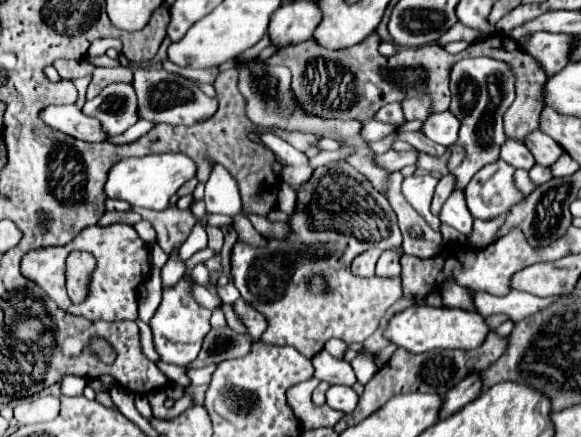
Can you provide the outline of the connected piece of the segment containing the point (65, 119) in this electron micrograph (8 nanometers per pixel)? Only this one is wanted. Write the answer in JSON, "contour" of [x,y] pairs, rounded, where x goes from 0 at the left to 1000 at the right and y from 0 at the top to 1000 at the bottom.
{"contour":[[[90,240],[90,245],[79,245],[72,259],[69,259],[72,277],[83,281],[86,291],[120,309],[120,314],[131,314],[131,318],[141,318],[141,323],[182,323],[186,309],[182,300],[176,295],[176,281],[162,268],[151,268],[145,263],[131,240]]]}

